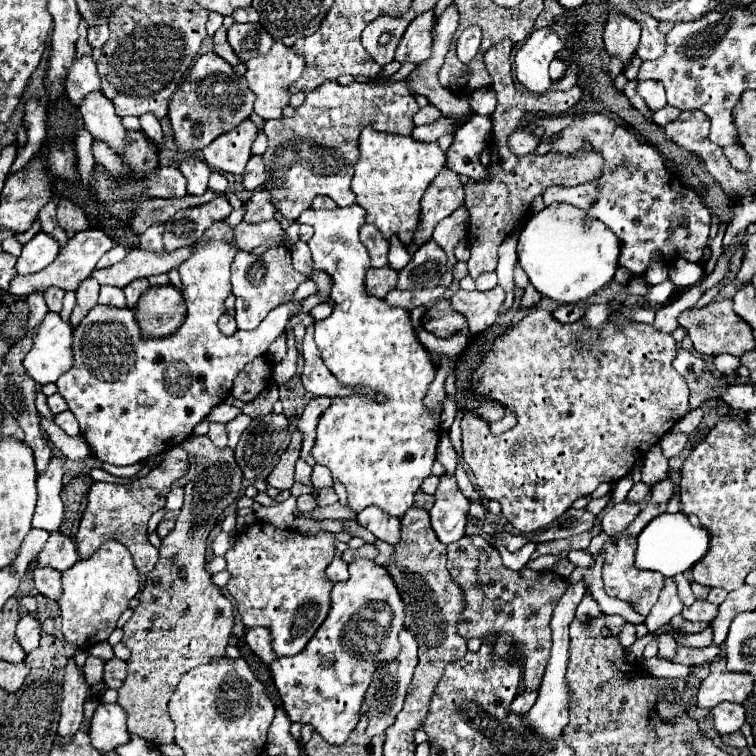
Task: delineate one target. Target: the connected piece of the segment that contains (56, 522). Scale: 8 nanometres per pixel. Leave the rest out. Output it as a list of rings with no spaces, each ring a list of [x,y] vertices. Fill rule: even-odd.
[[[52,456],[48,468],[36,476],[38,488],[38,506],[32,518],[32,528],[42,528],[48,532],[56,532],[62,524],[64,506],[60,500],[62,492],[62,458]]]

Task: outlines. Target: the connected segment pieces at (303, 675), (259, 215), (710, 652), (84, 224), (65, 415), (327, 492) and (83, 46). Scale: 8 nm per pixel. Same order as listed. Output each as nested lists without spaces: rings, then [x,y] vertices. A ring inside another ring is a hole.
[[[366,558],[354,560],[348,570],[350,580],[334,584],[330,614],[318,628],[318,632],[312,636],[310,644],[300,654],[288,658],[276,658],[270,664],[272,680],[276,684],[276,690],[280,694],[282,706],[290,722],[312,726],[312,730],[318,732],[332,746],[344,744],[352,734],[352,730],[356,728],[360,720],[360,706],[372,682],[372,676],[380,662],[392,662],[396,658],[396,654],[400,652],[398,634],[400,630],[404,630],[404,602],[388,570]]]
[[[260,188],[252,192],[252,198],[244,206],[244,222],[262,222],[274,218],[276,208],[272,208],[272,202],[268,200],[268,190]]]
[[[674,638],[676,644],[678,644],[678,652],[676,656],[672,658],[672,662],[678,662],[678,664],[686,664],[686,666],[698,666],[698,664],[706,664],[706,662],[712,662],[718,654],[720,654],[720,646],[704,646],[704,648],[692,648],[692,646],[684,646],[678,638]]]
[[[60,200],[60,204],[58,204],[58,224],[66,230],[68,238],[72,238],[74,234],[90,228],[90,222],[88,222],[84,210],[70,200]]]
[[[70,410],[58,414],[58,416],[56,416],[56,424],[58,424],[68,436],[78,436],[78,434],[80,434],[78,420],[76,420],[76,416],[74,416]]]
[[[333,487],[315,489],[313,495],[318,506],[332,505],[338,501],[338,496]]]
[[[82,20],[82,24],[80,24],[80,38],[78,38],[78,44],[76,44],[76,56],[78,58],[92,54],[92,46],[86,42],[86,32],[88,32],[88,26]]]

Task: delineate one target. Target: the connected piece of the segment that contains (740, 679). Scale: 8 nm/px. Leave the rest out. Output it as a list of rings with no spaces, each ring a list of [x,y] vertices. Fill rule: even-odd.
[[[726,658],[714,660],[710,676],[702,680],[700,690],[696,694],[696,706],[712,710],[720,702],[736,702],[742,704],[754,684],[754,676],[748,672],[730,672],[726,666]]]

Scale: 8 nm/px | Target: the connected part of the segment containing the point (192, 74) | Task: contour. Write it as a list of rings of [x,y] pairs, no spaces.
[[[214,52],[202,54],[170,100],[168,118],[176,134],[176,144],[186,152],[208,146],[214,138],[234,130],[240,122],[250,118],[254,100],[256,94],[248,88],[246,78],[238,76],[226,60]]]

